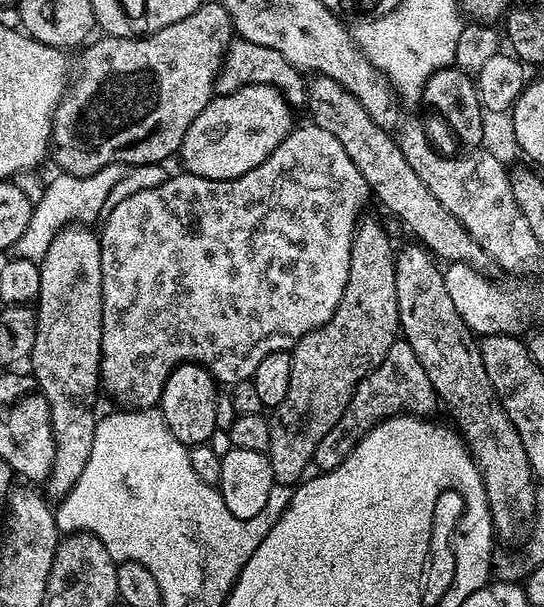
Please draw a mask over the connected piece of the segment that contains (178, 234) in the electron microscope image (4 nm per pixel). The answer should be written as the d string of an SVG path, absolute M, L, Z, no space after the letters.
M310 121L304 123L304 127L296 126L291 130L285 137L285 141L281 141L281 145L277 145L277 149L273 149L273 153L269 157L265 157L265 161L261 161L261 165L257 165L257 169L249 169L249 173L245 173L241 177L226 179L225 181L213 181L209 177L197 177L186 173L172 174L163 184L157 185L156 188L144 189L131 197L126 197L125 201L121 201L102 220L103 231L98 232L99 244L101 245L101 277L103 278L103 316L101 317L101 349L103 350L103 356L99 362L99 378L102 390L106 394L108 391L113 398L120 399L123 402L120 404L130 405L135 409L156 406L159 398L163 395L165 381L171 376L173 369L177 369L182 363L198 363L220 384L246 383L250 380L251 374L257 369L257 365L261 365L261 357L278 351L290 351L295 346L295 340L302 337L302 335L309 334L313 329L325 325L325 321L329 321L329 317L333 317L333 309L337 309L337 305L341 301L341 293L345 293L345 281L349 281L349 261L351 260L351 246L353 245L355 228L364 214L364 212L362 213L363 206L366 205L367 199L372 198L372 193L371 187L365 181L365 177L361 177L361 169L357 169L357 165L353 165L353 161L349 161L349 153L345 153L345 149L341 149L341 141L337 141L337 137L333 137L333 133L321 129L316 123Z

